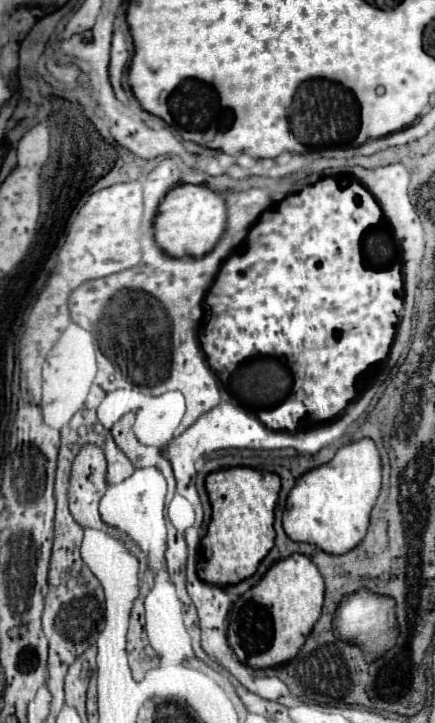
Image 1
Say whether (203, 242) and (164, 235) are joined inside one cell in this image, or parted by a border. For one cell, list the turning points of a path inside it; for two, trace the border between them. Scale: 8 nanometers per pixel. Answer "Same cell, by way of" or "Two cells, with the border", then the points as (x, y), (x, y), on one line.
Same cell, by way of (185, 230)

